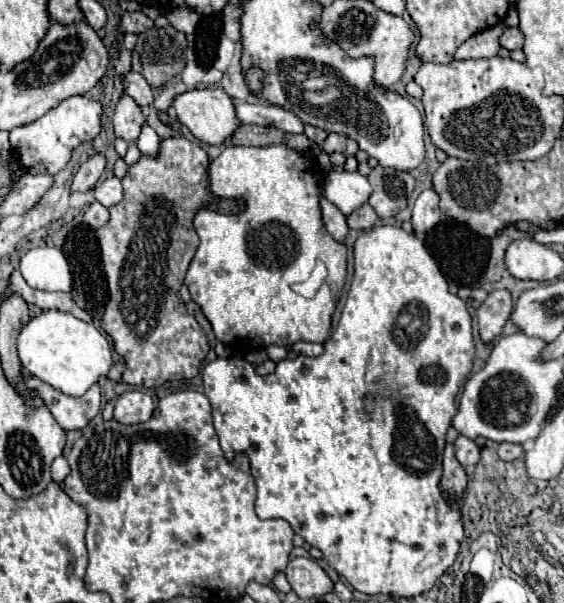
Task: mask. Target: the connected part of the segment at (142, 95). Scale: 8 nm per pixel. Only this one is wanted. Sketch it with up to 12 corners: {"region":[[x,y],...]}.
{"region":[[139,72],[121,76],[125,94],[137,102],[153,102],[151,86]]}

